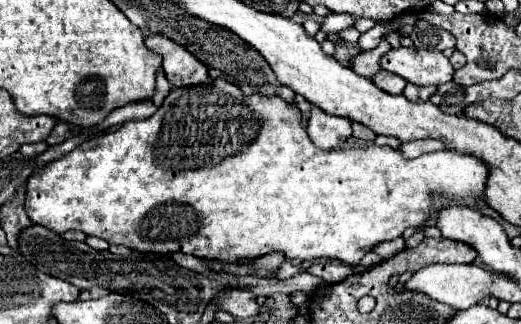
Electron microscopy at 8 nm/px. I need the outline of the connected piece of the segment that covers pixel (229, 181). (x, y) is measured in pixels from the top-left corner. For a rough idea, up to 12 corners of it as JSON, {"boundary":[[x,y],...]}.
{"boundary":[[232,82],[28,178],[26,214],[140,252],[356,266],[490,166],[322,150]]}

